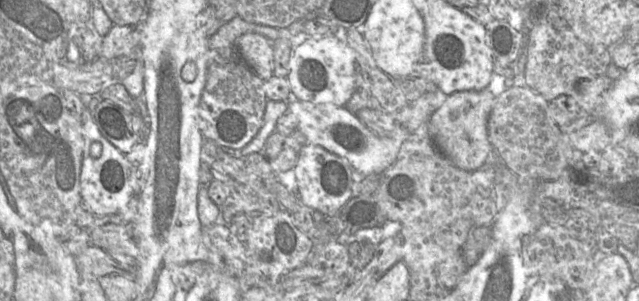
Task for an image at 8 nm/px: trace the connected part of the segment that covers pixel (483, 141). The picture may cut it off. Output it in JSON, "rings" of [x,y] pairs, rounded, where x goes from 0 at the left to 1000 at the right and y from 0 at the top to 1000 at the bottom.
{"rings":[[[765,292],[714,306],[703,316],[671,395],[671,425],[682,492],[723,565],[743,568],[764,542],[764,522],[772,502],[764,452],[764,392],[775,326]]]}

